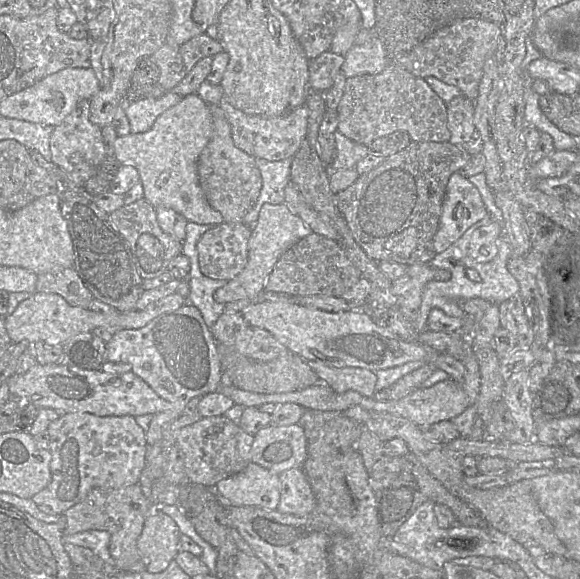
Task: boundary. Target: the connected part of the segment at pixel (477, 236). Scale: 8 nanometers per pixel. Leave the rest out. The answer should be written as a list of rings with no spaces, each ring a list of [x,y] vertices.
[[[491,219],[489,224],[473,232],[469,242],[468,255],[479,263],[493,260],[498,253],[497,242],[501,236],[501,225]]]

